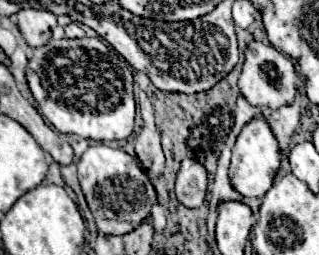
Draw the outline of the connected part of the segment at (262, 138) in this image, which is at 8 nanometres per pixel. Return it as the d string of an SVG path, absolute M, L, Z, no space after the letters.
M264 117L252 119L236 139L232 149L232 163L230 163L230 183L242 197L264 197L266 191L272 187L276 171L280 167L280 149L276 137L272 135Z

